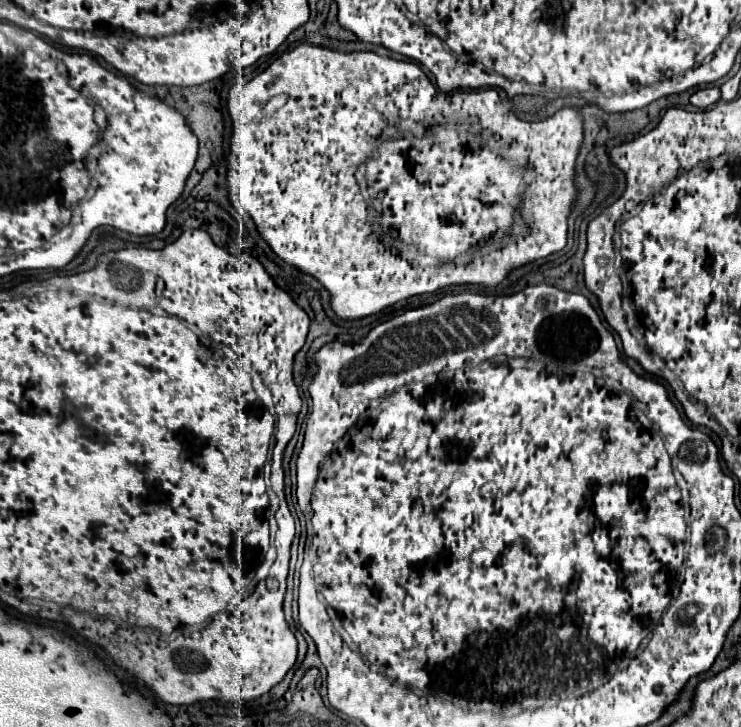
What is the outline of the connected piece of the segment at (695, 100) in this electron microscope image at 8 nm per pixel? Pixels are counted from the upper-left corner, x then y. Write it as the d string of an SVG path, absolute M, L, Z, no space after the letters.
M704 87L704 89L698 89L690 97L690 103L698 109L706 109L706 107L714 105L718 99L720 99L720 89L718 87Z

